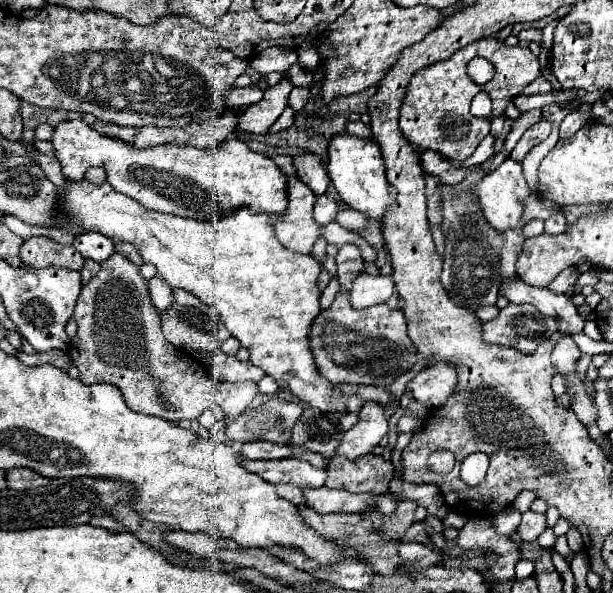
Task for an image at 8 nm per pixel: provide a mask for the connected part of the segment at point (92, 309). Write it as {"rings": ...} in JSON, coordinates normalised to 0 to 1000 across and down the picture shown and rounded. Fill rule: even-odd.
{"rings":[[[194,427],[168,440],[165,457],[135,481],[119,538],[129,555],[109,595],[132,629],[129,639],[142,649],[181,646],[194,653],[207,686],[223,696],[253,700],[269,710],[321,707],[331,690],[351,680],[370,700],[387,700],[423,663],[416,642],[377,646],[347,639],[331,609],[279,582],[263,562],[259,524],[243,504],[240,474],[230,467],[227,450]],[[250,642],[266,642],[266,659]]]}

